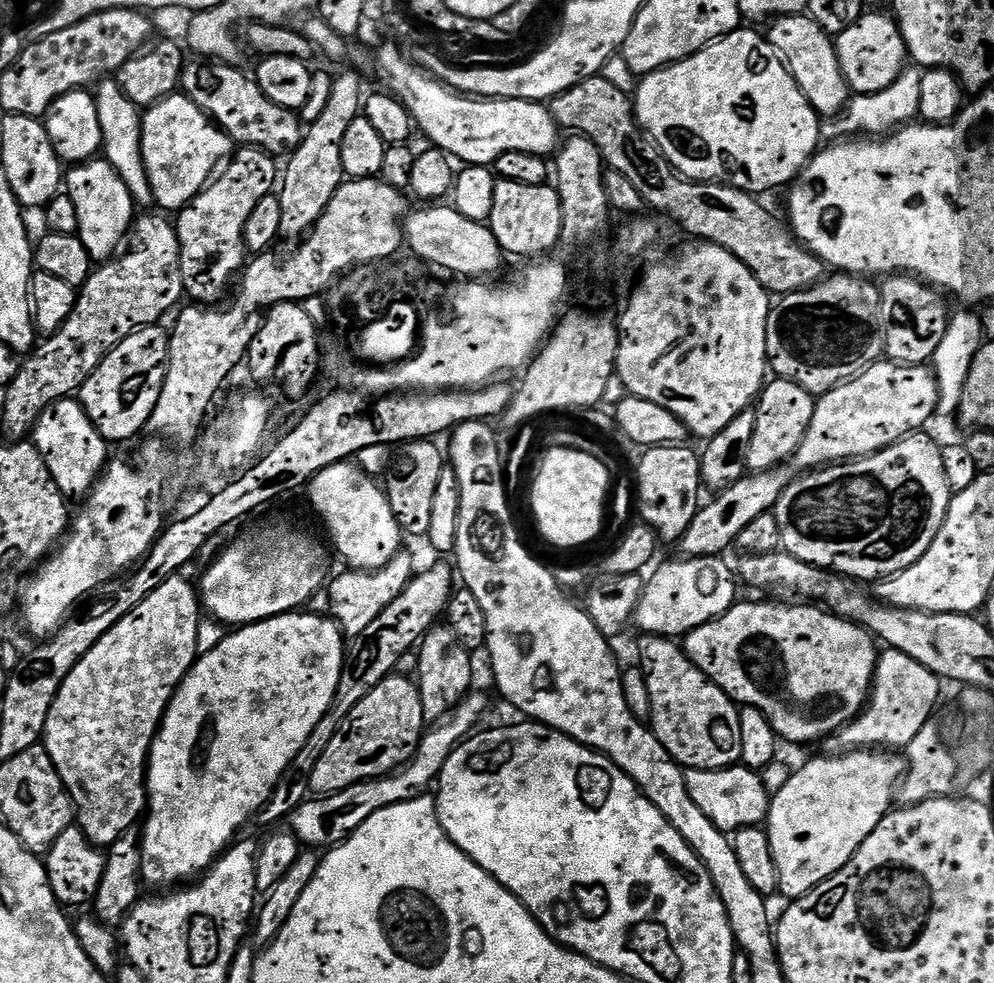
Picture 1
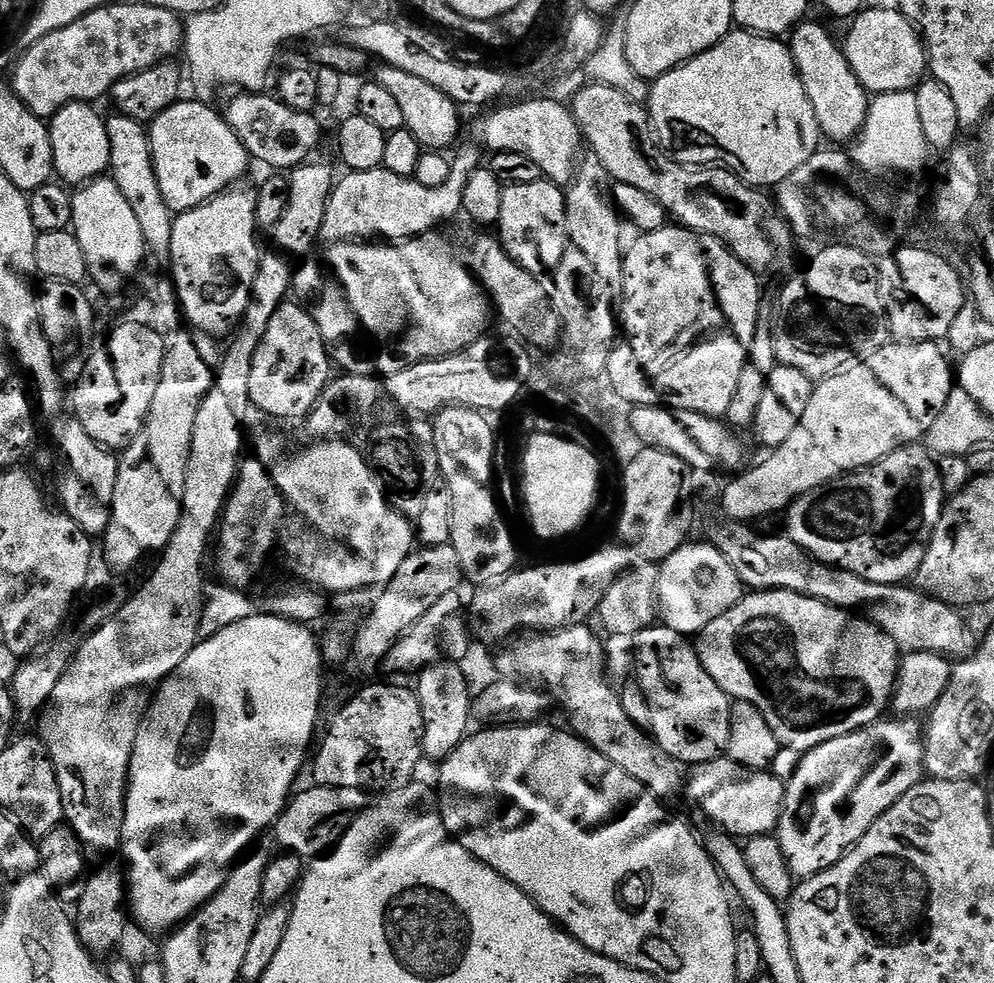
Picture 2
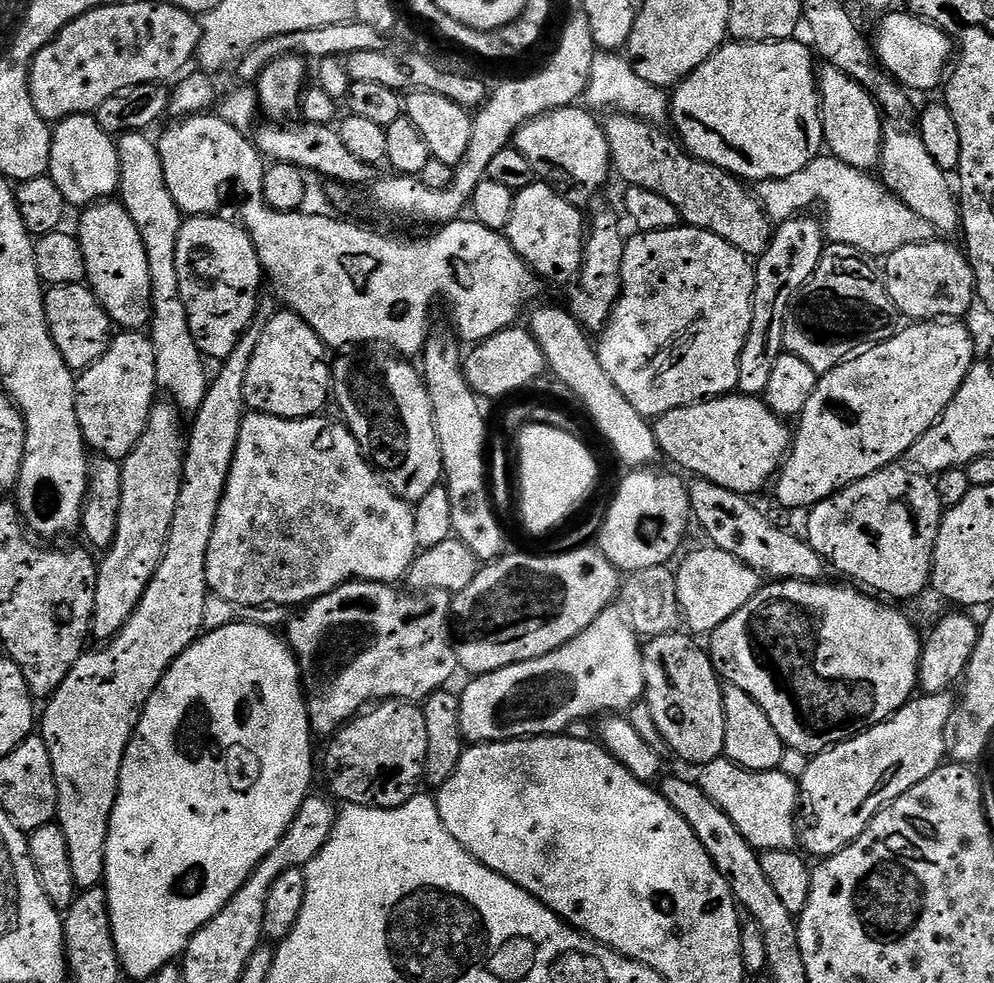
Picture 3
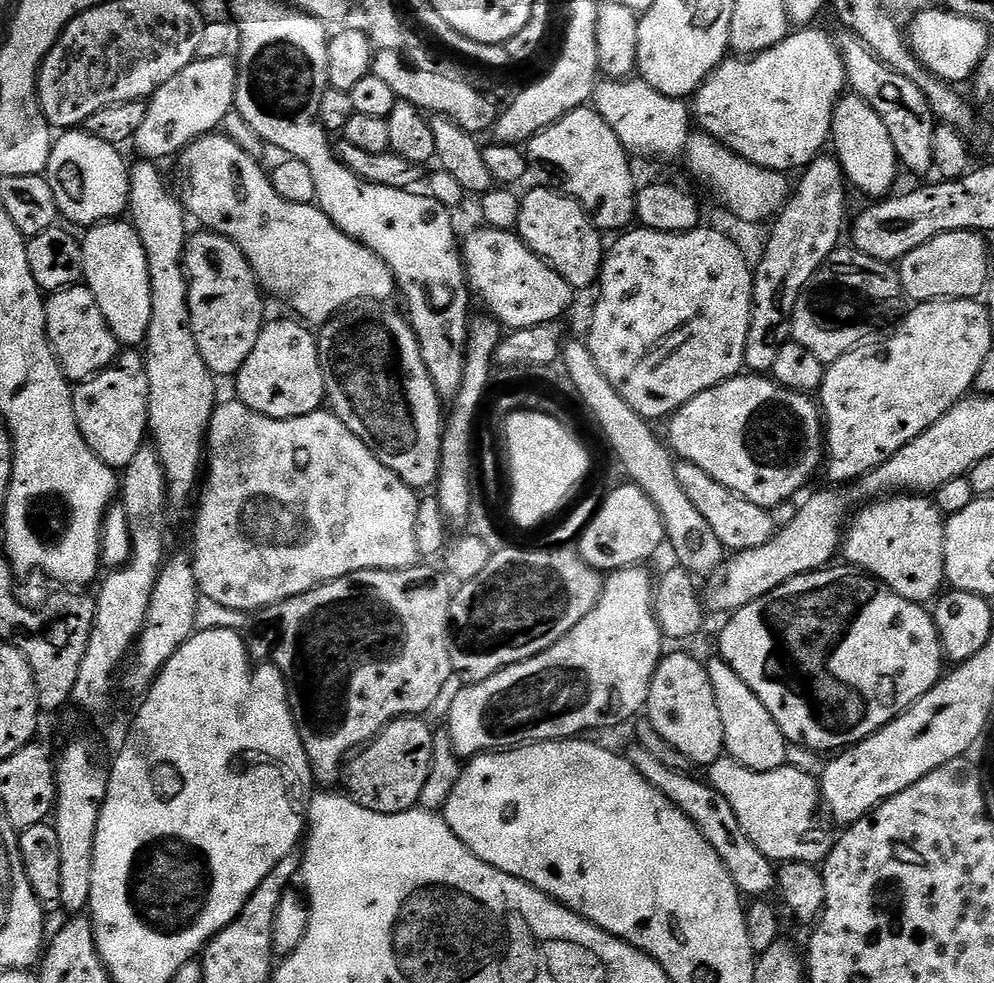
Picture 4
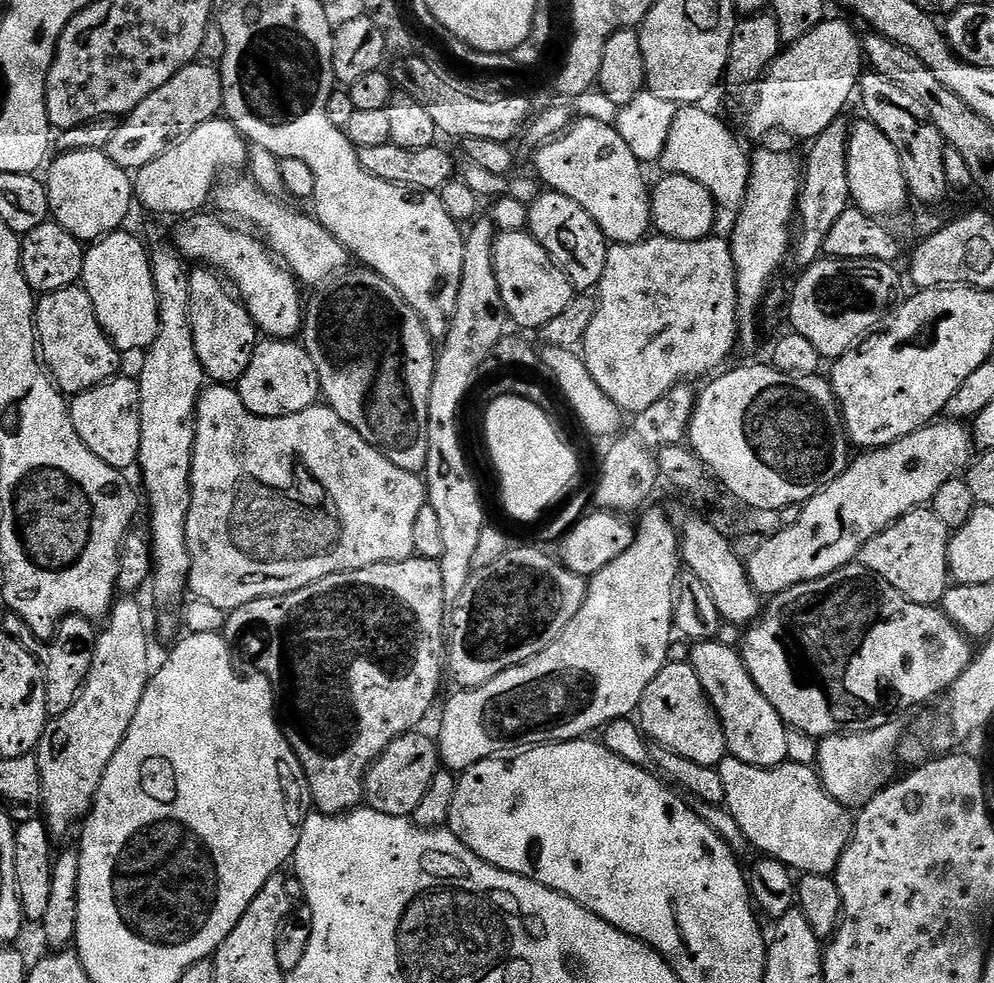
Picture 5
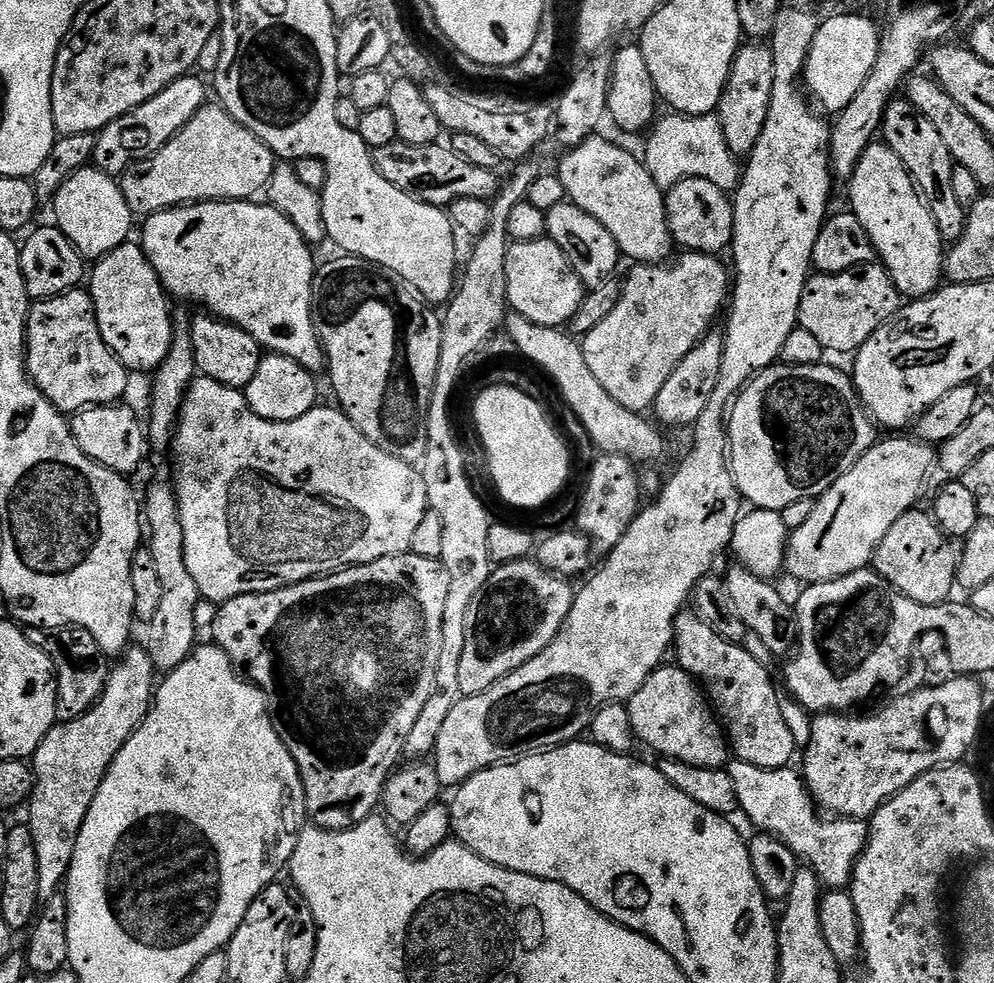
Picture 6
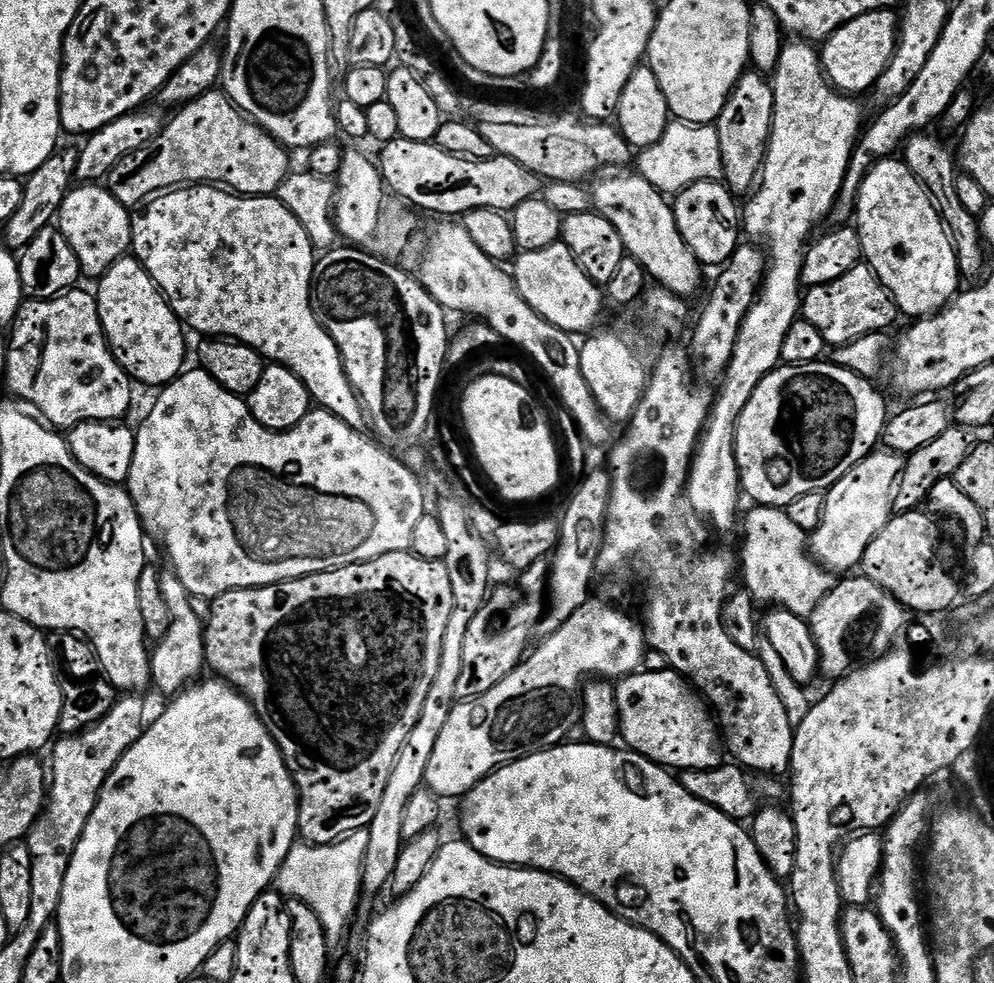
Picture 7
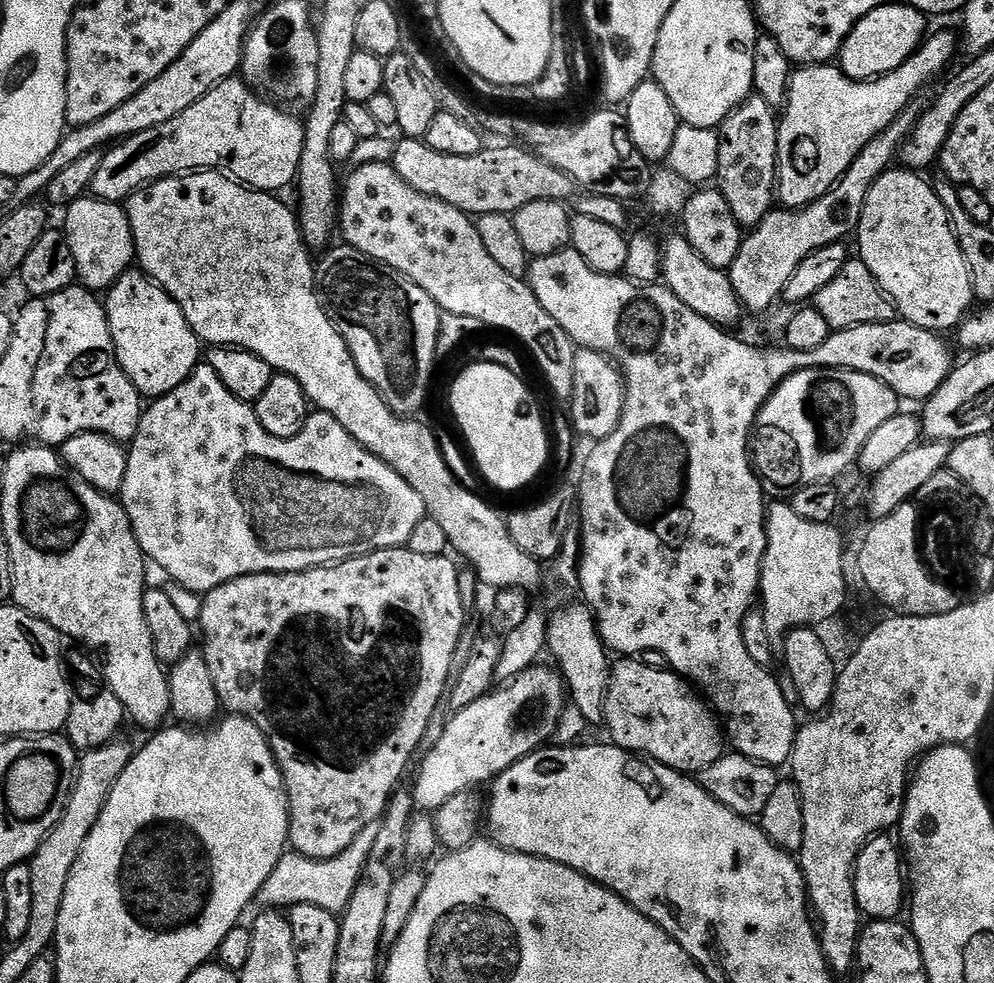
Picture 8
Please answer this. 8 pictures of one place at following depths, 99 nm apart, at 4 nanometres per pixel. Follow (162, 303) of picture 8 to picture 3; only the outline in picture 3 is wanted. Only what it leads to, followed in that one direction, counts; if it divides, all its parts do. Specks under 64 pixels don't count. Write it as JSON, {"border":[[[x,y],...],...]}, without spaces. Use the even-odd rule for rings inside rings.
{"border":[[[101,202],[81,212],[78,239],[86,258],[88,287],[117,329],[147,329],[152,319],[150,262],[146,262],[146,246],[142,246],[142,234],[138,234],[134,218],[119,202]]]}

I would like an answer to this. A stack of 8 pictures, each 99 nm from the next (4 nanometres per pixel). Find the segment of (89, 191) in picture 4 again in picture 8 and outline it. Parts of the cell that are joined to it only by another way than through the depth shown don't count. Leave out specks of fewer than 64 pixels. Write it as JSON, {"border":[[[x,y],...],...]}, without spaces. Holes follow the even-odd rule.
{"border":[[[85,194],[63,213],[62,231],[74,254],[76,279],[90,292],[107,293],[133,267],[136,260],[136,243],[130,230],[127,211],[119,204],[97,200],[91,194]]]}

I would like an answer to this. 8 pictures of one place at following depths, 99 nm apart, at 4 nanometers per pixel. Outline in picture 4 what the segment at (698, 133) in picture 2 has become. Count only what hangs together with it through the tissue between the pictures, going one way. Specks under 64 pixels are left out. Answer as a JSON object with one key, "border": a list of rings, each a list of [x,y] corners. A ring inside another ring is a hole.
{"border":[[[804,26],[778,42],[778,46],[759,52],[757,56],[728,58],[719,64],[694,93],[694,120],[703,131],[709,132],[715,140],[721,140],[750,163],[792,174],[795,168],[807,168],[825,151],[832,134],[832,115],[837,102],[845,95],[847,83],[839,43],[819,32],[816,26]]]}

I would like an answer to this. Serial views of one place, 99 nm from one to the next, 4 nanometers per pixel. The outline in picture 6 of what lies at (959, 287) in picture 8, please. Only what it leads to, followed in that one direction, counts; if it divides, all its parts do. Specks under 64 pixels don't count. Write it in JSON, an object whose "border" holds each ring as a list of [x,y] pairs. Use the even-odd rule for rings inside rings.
{"border":[[[873,142],[862,154],[847,188],[848,196],[852,199],[850,210],[856,215],[858,222],[862,222],[866,234],[870,234],[879,263],[883,264],[890,274],[901,297],[929,296],[931,292],[941,287],[942,277],[945,275],[946,245],[944,239],[940,237],[940,231],[930,214],[928,205],[924,203],[923,196],[916,191],[916,183],[910,178],[902,158],[898,158],[898,154],[894,154],[894,150],[890,150],[887,144]]]}

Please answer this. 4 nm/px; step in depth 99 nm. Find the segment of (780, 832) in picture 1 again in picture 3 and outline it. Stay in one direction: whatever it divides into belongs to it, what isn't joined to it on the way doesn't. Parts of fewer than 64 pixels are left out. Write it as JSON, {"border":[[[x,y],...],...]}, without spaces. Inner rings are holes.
{"border":[[[948,692],[917,695],[909,700],[907,704],[902,705],[890,719],[884,720],[880,724],[868,728],[865,732],[858,733],[856,736],[851,736],[848,740],[843,740],[841,744],[835,744],[832,748],[826,749],[825,752],[817,752],[809,759],[804,776],[798,780],[798,828],[800,831],[798,844],[809,857],[823,858],[833,856],[835,852],[842,850],[854,838],[858,838],[858,834],[862,834],[862,830],[866,830],[866,826],[873,820],[876,813],[881,812],[891,800],[896,800],[902,794],[906,794],[906,790],[918,786],[918,782],[922,782],[930,774],[934,774],[934,770],[945,763],[946,757],[950,752],[950,725],[953,723],[954,713],[958,707],[957,701],[953,697],[951,700],[950,697],[951,695]]]}

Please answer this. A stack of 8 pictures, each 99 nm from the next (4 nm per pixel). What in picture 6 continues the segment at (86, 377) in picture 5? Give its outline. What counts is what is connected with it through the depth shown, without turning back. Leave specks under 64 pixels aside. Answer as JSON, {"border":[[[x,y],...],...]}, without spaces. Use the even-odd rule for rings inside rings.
{"border":[[[73,290],[63,292],[49,300],[37,300],[28,309],[28,376],[36,388],[46,394],[53,408],[65,414],[75,414],[85,408],[107,406],[123,401],[124,391],[128,388],[129,369],[106,346],[98,330],[96,311],[91,291]]]}

